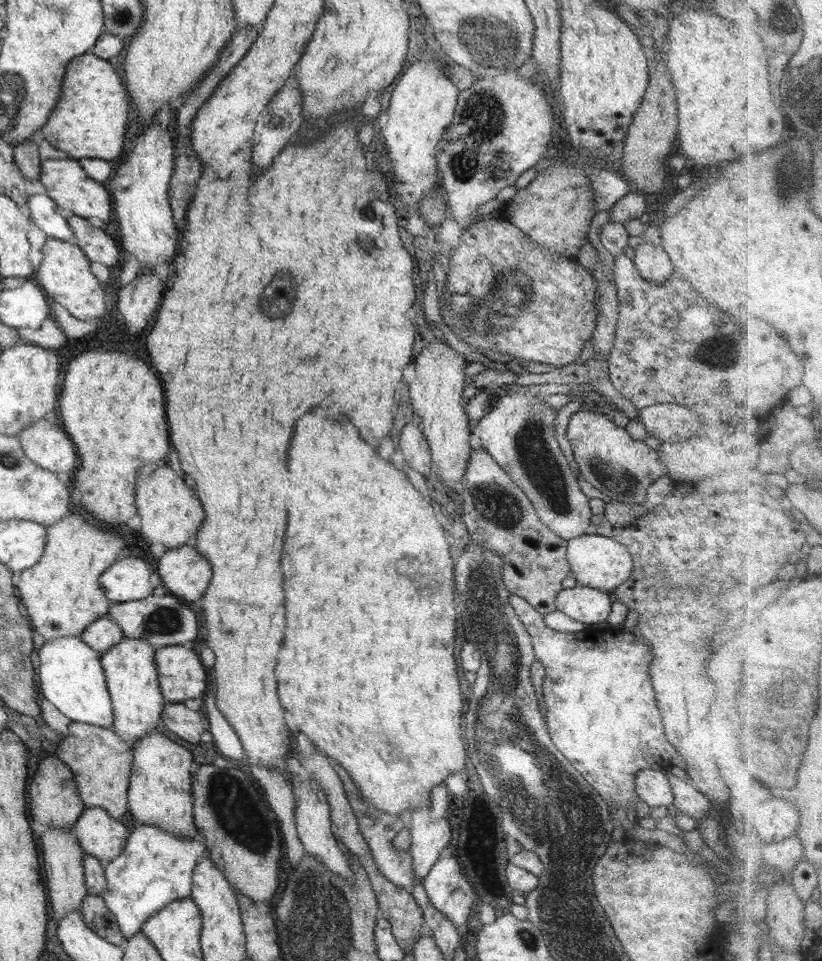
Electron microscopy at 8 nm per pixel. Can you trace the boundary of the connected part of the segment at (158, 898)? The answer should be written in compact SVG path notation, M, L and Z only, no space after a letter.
M131 824L130 828L131 832L120 856L111 861L101 861L108 883L101 896L106 901L108 910L116 917L116 922L126 941L140 932L142 925L167 904L190 897L195 866L207 852L207 845L200 837L175 837L172 833L163 832L156 826L144 824Z

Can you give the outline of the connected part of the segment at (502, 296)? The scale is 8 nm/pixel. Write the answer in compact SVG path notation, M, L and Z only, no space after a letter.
M479 218L473 226L461 231L460 244L451 251L448 262L449 272L446 272L447 278L443 290L448 290L450 294L450 306L444 308L444 324L452 326L452 330L460 335L464 341L476 350L479 348L489 351L498 350L504 354L510 354L517 362L532 361L549 364L553 368L562 367L580 358L584 344L592 339L594 328L596 328L596 280L589 274L588 269L577 262L576 258L560 255L556 251L543 248L540 244L533 242L524 232L521 232L515 224L502 219Z

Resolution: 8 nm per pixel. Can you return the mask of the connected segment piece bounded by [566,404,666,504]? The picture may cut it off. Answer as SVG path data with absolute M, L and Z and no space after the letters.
M587 404L570 416L566 438L571 444L574 458L584 480L610 496L612 501L626 504L642 503L649 486L666 474L666 465L660 459L660 453L656 449L648 447L642 440L634 440L624 427L620 427L614 421L608 419L605 411L595 405Z

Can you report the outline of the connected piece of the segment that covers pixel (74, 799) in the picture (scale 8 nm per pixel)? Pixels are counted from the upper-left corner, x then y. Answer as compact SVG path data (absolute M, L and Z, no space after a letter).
M46 754L40 756L38 768L30 780L30 788L26 795L30 798L30 814L34 821L49 828L72 829L85 809L70 767L56 756L46 756Z

